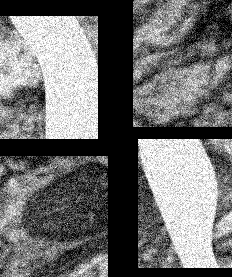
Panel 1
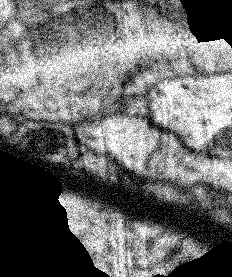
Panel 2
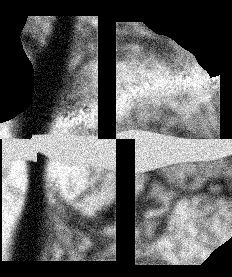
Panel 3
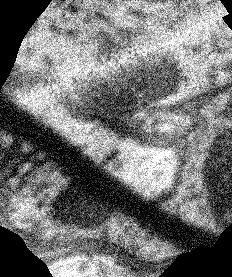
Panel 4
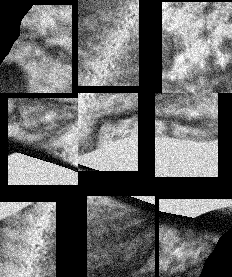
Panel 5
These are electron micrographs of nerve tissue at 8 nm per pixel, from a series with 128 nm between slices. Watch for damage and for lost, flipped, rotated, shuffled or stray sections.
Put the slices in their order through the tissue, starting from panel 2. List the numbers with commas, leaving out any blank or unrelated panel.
2, 5, 1, 4, 3

